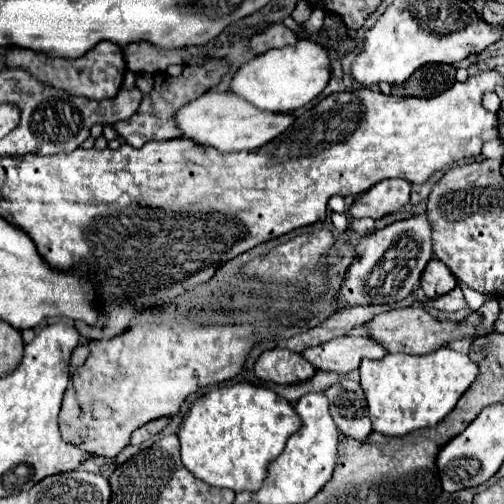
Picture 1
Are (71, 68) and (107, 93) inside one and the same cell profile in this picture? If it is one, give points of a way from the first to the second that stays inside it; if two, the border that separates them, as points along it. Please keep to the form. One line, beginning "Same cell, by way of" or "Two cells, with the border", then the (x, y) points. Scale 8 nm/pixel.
Same cell, by way of (80, 86), (109, 87)

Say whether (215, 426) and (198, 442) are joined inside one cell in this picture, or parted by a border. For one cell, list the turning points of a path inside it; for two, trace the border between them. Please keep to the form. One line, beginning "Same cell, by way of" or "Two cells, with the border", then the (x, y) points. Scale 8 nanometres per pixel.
Same cell, by way of (202, 424)

